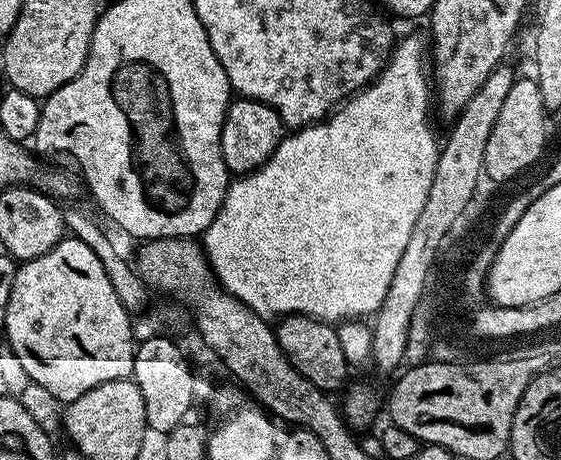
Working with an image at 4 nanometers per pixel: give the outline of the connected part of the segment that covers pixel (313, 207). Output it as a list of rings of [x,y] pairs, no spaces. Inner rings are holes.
[[[409,35],[402,43],[400,40],[376,81],[342,103],[328,119],[286,134],[274,149],[272,157],[258,171],[234,178],[230,182],[229,191],[215,221],[211,221],[211,225],[203,232],[203,246],[218,284],[258,315],[309,315],[312,319],[326,321],[361,319],[376,313],[383,297],[387,297],[391,277],[395,277],[395,265],[399,265],[399,257],[403,257],[403,249],[407,249],[407,237],[411,237],[411,229],[415,229],[415,221],[419,213],[423,213],[439,150],[439,139],[433,136],[433,131],[429,128],[431,79],[427,74],[427,43],[422,36],[421,39],[417,35]]]

